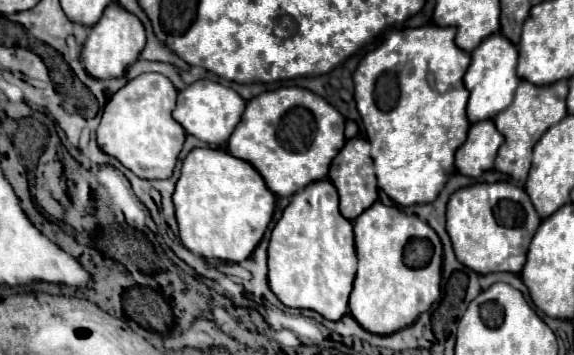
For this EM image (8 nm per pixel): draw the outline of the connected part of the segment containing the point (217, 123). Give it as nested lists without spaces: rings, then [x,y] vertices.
[[[199,80],[179,92],[173,118],[183,126],[187,134],[193,134],[195,138],[207,144],[223,146],[233,134],[237,122],[241,120],[243,110],[245,110],[245,100],[233,88],[223,86],[219,82],[211,82],[211,80]]]

